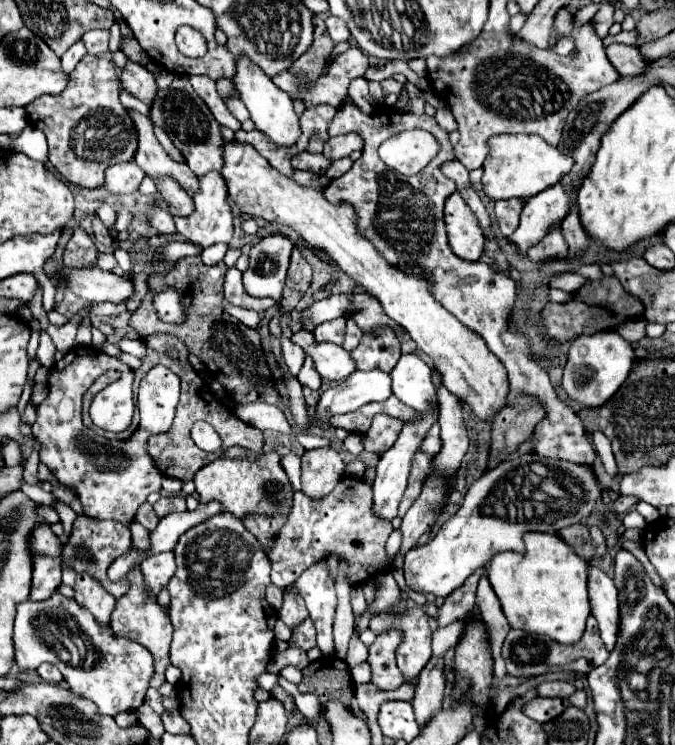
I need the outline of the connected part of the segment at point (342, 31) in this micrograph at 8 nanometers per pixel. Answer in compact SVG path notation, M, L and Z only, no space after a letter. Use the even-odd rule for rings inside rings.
M329 16L325 20L325 28L327 28L327 34L329 38L339 44L339 42L347 42L349 40L349 30L347 30L347 24L341 20L341 18L335 18L335 16Z

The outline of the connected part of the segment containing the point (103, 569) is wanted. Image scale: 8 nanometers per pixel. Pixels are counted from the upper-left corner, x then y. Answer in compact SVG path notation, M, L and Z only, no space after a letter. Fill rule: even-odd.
M77 516L77 520L73 524L71 540L63 550L63 560L67 564L71 564L75 572L89 572L91 576L97 576L113 596L123 596L129 590L129 582L111 582L107 578L107 568L119 556L129 554L129 550L131 550L131 532L125 524L121 524L121 522L95 522L93 518Z

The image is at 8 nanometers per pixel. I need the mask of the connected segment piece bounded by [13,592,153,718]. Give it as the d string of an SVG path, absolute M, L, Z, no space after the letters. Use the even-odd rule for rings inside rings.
M55 592L47 602L21 602L15 616L15 662L21 670L37 670L43 662L55 664L69 682L71 692L91 700L99 714L117 716L125 710L137 710L149 688L153 658L147 648L129 638L115 638L109 626L101 626L91 612L75 600Z

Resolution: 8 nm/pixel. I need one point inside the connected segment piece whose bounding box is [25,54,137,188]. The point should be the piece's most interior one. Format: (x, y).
(88, 130)

